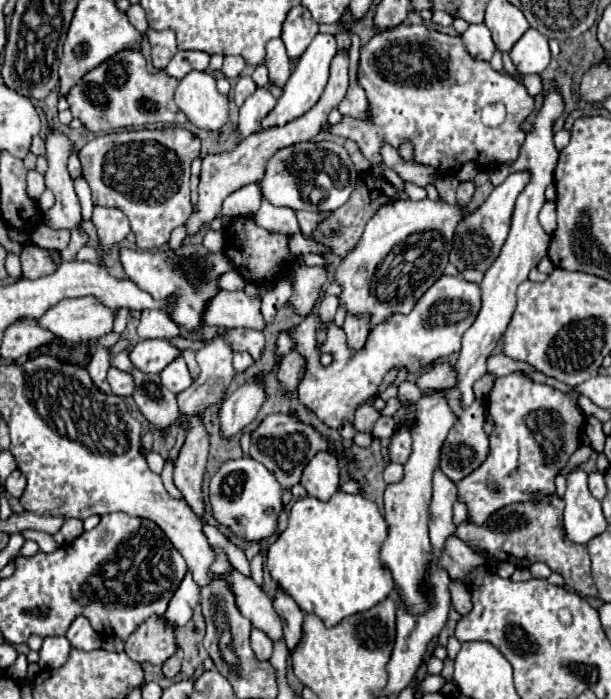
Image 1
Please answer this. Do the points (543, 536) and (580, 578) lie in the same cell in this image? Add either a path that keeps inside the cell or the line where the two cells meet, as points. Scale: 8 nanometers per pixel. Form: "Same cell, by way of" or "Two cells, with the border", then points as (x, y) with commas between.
Same cell, by way of (574, 581)

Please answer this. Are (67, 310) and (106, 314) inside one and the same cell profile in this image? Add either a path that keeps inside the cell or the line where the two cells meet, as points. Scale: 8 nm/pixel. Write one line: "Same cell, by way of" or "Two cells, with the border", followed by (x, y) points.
Same cell, by way of (87, 311)

